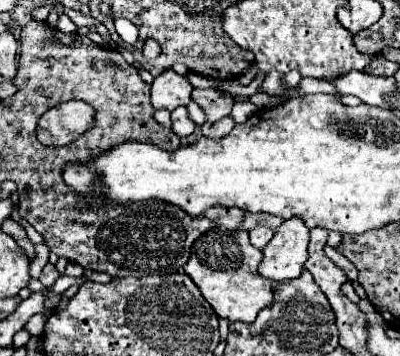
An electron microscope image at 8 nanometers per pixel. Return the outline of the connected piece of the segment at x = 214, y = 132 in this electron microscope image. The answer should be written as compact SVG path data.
M225 116L219 122L213 122L211 126L209 126L209 122L205 122L201 126L201 132L207 138L223 138L223 136L227 136L233 130L233 126L235 126L235 120L231 116Z

